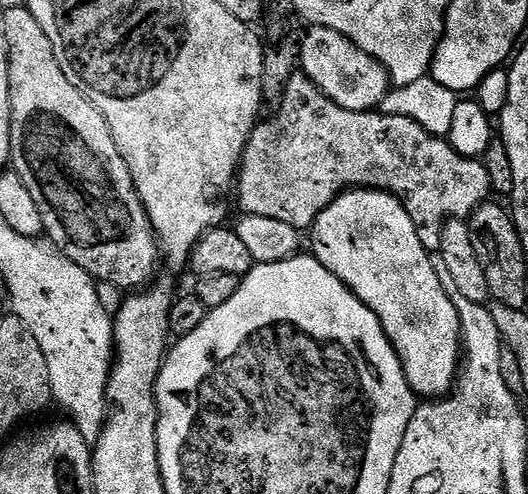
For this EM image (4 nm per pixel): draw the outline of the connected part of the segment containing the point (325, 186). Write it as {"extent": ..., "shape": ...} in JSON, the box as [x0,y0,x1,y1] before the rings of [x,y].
{"extent":[237,71,493,255],"shape":[[[297,71],[289,79],[278,105],[274,106],[272,113],[275,114],[268,121],[263,119],[256,124],[255,130],[251,132],[251,138],[247,140],[247,145],[243,149],[243,160],[239,163],[239,172],[237,174],[239,205],[243,208],[242,212],[244,214],[265,215],[265,219],[277,219],[281,223],[289,223],[289,227],[307,231],[314,226],[315,220],[321,215],[321,211],[325,211],[325,207],[329,207],[329,203],[335,201],[340,193],[352,187],[382,189],[393,194],[403,204],[405,211],[409,211],[409,219],[413,219],[413,227],[417,227],[417,239],[421,239],[421,243],[426,247],[428,253],[435,255],[439,252],[441,231],[444,223],[449,219],[470,218],[471,212],[490,198],[487,196],[492,196],[493,190],[489,179],[489,171],[485,171],[482,160],[458,154],[447,139],[435,137],[429,131],[425,131],[425,127],[421,127],[421,123],[417,123],[408,117],[389,117],[379,111],[368,111],[366,113],[350,114],[346,125],[343,121],[331,121],[330,111],[332,112],[332,110],[330,108],[321,110],[321,103],[323,104],[323,96],[318,87],[302,71]]]}

